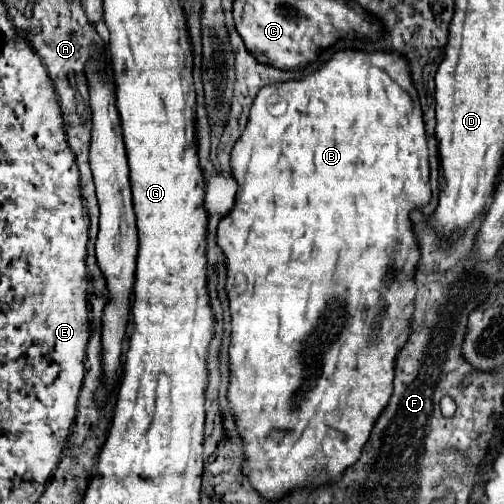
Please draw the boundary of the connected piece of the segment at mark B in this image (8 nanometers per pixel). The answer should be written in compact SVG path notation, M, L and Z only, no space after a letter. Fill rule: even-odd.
M340 49L336 51L326 63L322 63L316 71L308 73L306 77L298 79L298 81L284 81L284 83L274 83L274 85L266 85L258 91L250 115L248 115L248 123L246 123L246 131L242 133L242 137L236 141L234 149L232 149L232 173L238 181L238 191L236 191L236 201L232 211L228 211L228 215L224 215L220 219L218 225L218 245L222 247L224 255L226 255L226 265L228 265L228 281L226 281L226 289L228 289L228 299L230 299L230 313L232 313L232 341L230 341L230 387L228 387L228 399L232 405L232 413L236 417L240 435L244 439L244 473L248 475L250 483L254 489L258 489L266 499L278 499L282 495L286 495L290 489L306 485L306 483L324 483L324 481L332 481L338 479L340 473L354 465L354 459L360 457L362 445L368 441L370 429L374 425L374 421L378 419L378 415L382 413L382 409L386 407L390 395L392 395L392 379L394 379L394 357L398 353L398 349L406 343L408 335L410 335L410 319L412 319L412 303L414 303L414 295L416 295L416 287L412 281L414 275L414 267L418 263L418 245L414 239L414 233L410 229L410 219L408 213L414 207L420 207L424 203L430 201L430 167L428 167L428 145L426 145L426 129L424 129L424 119L422 119L422 105L418 99L418 91L414 91L414 81L410 79L410 67L406 67L406 59L402 59L402 55L398 55L398 51L364 51L364 49ZM394 267L396 269L396 283L392 283L390 287L384 287L384 279L388 269ZM382 313L382 327L376 327L374 323L378 321L378 315Z

